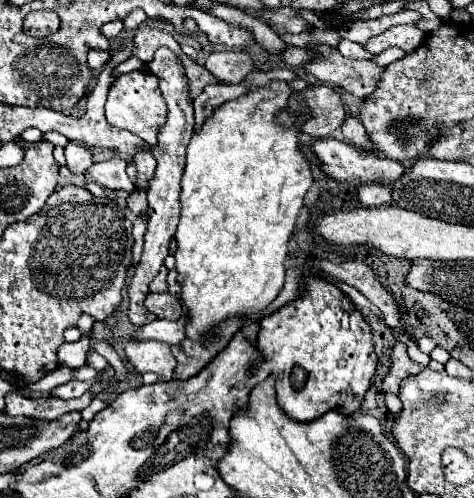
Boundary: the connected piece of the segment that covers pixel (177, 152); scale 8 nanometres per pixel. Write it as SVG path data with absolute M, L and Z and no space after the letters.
M163 46L155 52L155 58L149 64L149 68L161 82L159 88L161 88L163 98L167 102L169 116L167 116L167 124L159 132L159 142L151 150L155 160L157 160L157 172L155 172L155 178L151 180L149 190L147 190L149 220L147 220L147 232L145 232L145 250L143 250L143 256L141 256L137 268L135 268L135 276L127 286L127 316L129 316L129 322L133 326L145 326L145 324L155 320L155 316L151 312L147 312L143 302L149 294L151 280L157 276L159 268L163 266L165 256L169 254L167 246L175 236L175 226L179 222L179 190L181 190L181 174L183 174L183 166L185 166L185 150L187 150L187 144L191 142L191 136L193 136L193 106L189 104L189 98L187 98L189 88L187 88L187 78L185 78L185 70L181 66L181 60L169 48Z

